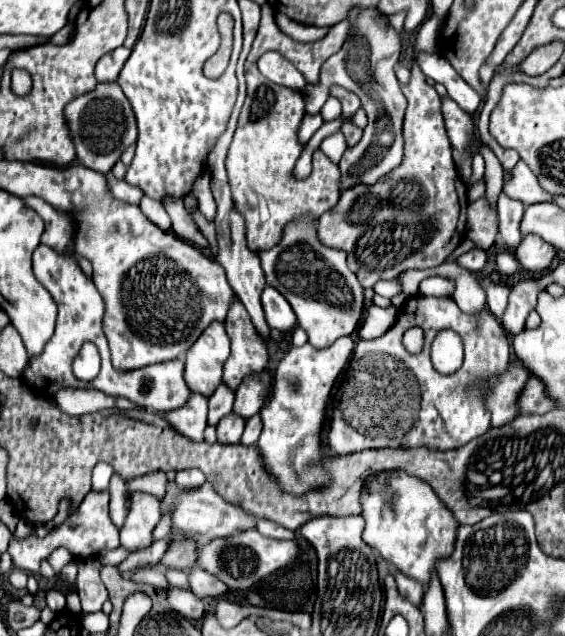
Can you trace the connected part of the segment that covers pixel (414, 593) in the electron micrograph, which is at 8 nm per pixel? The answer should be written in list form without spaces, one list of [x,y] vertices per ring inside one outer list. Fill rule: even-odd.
[[[399,571],[395,573],[395,579],[397,579],[397,585],[399,585],[399,591],[401,591],[401,595],[403,595],[405,599],[409,599],[409,601],[411,601],[415,607],[421,607],[423,593],[425,593],[423,585],[421,585],[421,583],[417,583],[415,579],[409,579],[409,577],[401,575]]]

